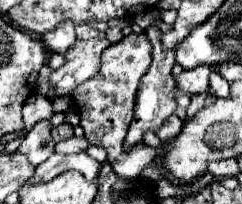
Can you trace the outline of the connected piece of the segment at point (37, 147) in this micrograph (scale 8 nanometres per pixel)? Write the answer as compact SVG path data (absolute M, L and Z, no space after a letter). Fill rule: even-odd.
M41 120L25 134L25 138L17 150L21 154L25 154L33 166L39 166L53 154L53 146L55 146L55 142L51 138L51 124L49 124L49 120Z

